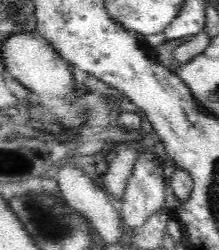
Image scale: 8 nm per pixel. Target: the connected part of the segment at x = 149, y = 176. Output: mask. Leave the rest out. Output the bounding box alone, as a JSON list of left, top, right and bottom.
[117,151,166,233]

